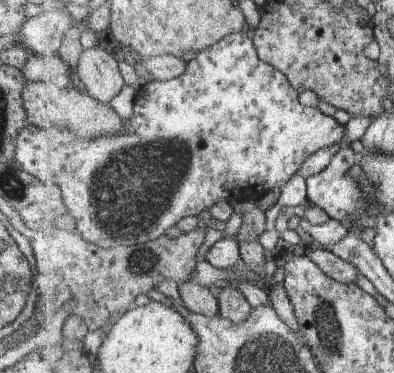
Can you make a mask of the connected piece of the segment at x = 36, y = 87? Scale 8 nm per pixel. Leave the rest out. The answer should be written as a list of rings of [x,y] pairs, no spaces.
[[[26,81],[22,86],[22,102],[31,121],[38,125],[60,124],[69,127],[77,136],[94,139],[98,136],[117,135],[124,131],[124,120],[109,103],[83,94],[74,82]]]

